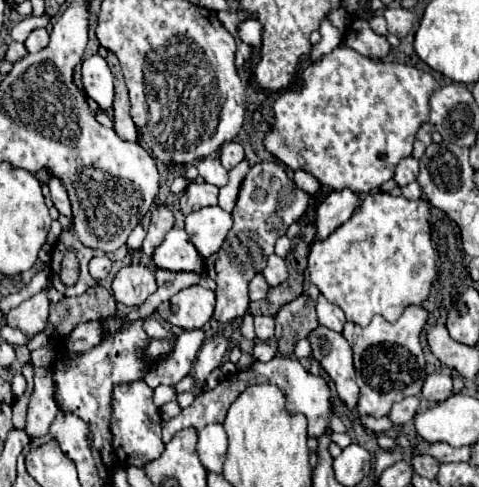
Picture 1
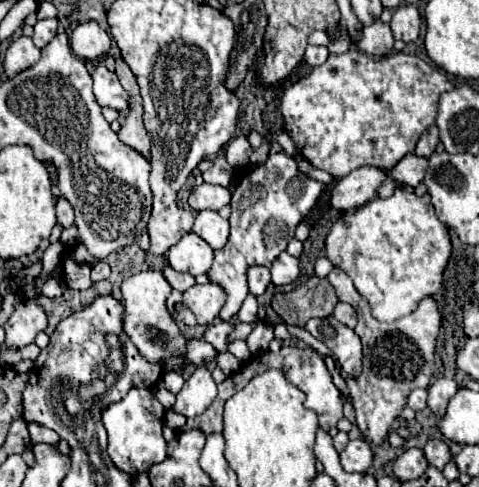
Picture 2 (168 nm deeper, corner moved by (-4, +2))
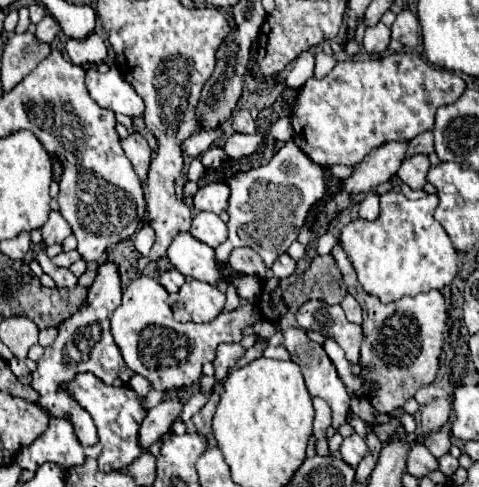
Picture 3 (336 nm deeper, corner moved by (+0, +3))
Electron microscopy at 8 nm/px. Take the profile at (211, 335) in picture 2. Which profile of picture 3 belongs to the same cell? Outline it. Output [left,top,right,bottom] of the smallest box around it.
[111,276,261,392]

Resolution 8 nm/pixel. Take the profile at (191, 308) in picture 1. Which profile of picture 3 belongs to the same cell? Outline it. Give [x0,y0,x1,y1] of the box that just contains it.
[167,280,225,322]

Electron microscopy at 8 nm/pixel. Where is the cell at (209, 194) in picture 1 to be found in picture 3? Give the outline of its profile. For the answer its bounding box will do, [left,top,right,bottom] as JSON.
[193,182,229,214]

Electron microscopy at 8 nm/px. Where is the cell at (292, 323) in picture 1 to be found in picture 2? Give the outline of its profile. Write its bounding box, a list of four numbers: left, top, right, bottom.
[273,277,339,327]

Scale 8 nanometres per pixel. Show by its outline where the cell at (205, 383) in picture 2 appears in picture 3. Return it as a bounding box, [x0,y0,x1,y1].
[139,400,183,450]

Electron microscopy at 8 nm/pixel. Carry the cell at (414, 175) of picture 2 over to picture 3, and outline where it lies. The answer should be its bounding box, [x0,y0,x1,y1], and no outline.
[397,154,431,190]

